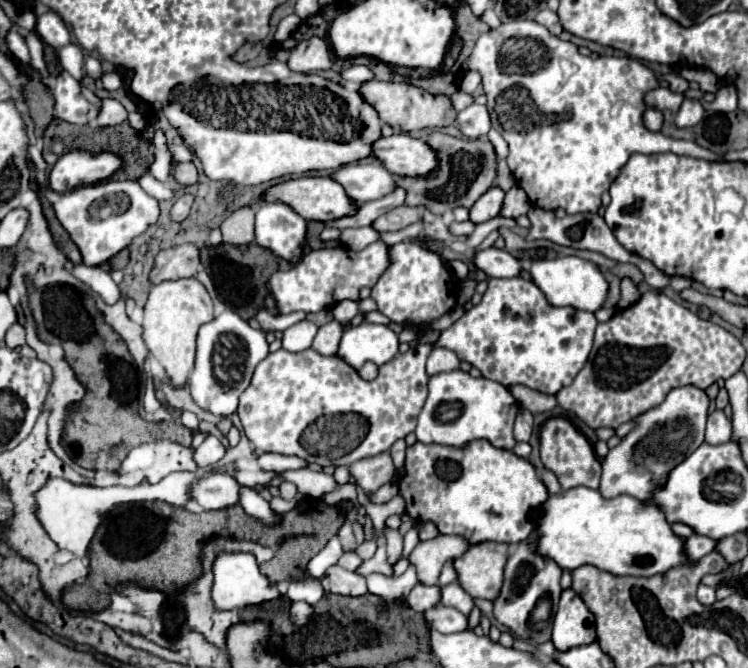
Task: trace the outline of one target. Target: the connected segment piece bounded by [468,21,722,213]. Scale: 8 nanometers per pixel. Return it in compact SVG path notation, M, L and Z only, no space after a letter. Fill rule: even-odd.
M512 21L508 25L500 25L496 29L490 29L488 33L480 35L480 39L476 41L476 47L472 51L472 55L468 57L468 67L478 71L482 75L482 85L484 85L484 93L488 97L488 111L490 111L490 119L492 119L492 127L508 141L510 145L510 155L508 155L508 167L514 173L518 185L526 191L530 203L534 207L542 207L542 209L558 209L562 207L566 213L578 213L578 211L598 211L600 207L600 197L604 191L608 191L610 183L616 179L620 167L628 161L628 157L632 153L664 153L664 151L672 151L676 155L690 155L690 157L698 157L698 159L706 159L706 161L722 161L722 155L700 147L694 141L682 141L682 139L672 139L666 137L662 133L654 133L650 129L646 129L644 125L644 111L646 111L646 103L644 103L644 95L656 87L660 87L658 77L644 67L638 59L632 57L586 57L578 53L578 47L570 41L562 41L560 37L552 35L550 31L546 31L546 27L542 27L536 21ZM508 41L508 51L502 51L502 45Z

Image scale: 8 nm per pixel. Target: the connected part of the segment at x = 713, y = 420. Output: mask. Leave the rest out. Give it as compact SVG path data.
M716 409L714 413L710 413L708 417L708 425L706 425L706 443L710 445L720 445L730 441L732 437L732 421L724 415L724 411Z

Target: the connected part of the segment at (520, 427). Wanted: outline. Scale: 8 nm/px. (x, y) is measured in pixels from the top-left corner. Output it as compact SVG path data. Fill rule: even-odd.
M520 409L518 413L518 423L516 423L516 441L528 441L532 435L532 415L524 409Z

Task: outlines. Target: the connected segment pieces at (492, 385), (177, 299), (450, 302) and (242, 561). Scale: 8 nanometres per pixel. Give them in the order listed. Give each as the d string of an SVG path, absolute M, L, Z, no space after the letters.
M460 369L458 371L448 371L448 373L442 373L442 375L430 377L430 381L428 381L428 399L424 403L422 413L418 415L418 427L416 427L414 433L416 433L418 441L426 443L426 445L428 443L440 443L440 445L450 445L450 447L466 447L470 441L486 439L494 447L514 449L512 427L514 427L514 419L516 419L518 409L520 407L518 407L518 403L512 397L508 387L504 387L496 381L484 379L484 377L474 379L472 375L468 375Z
M190 277L178 281L164 281L150 289L146 307L144 307L144 343L148 351L164 365L172 385L182 387L188 381L190 369L194 365L196 351L196 331L202 323L208 323L214 317L212 301L206 287Z
M400 241L390 245L388 255L390 265L372 287L370 297L376 301L382 315L386 315L392 323L416 331L420 337L422 333L430 331L430 323L440 319L456 305L456 279L452 279L450 269L442 263L438 253L414 241Z
M220 553L214 563L214 589L212 599L218 609L242 609L246 605L256 605L280 597L278 587L272 587L270 581L260 573L254 555L250 553Z

